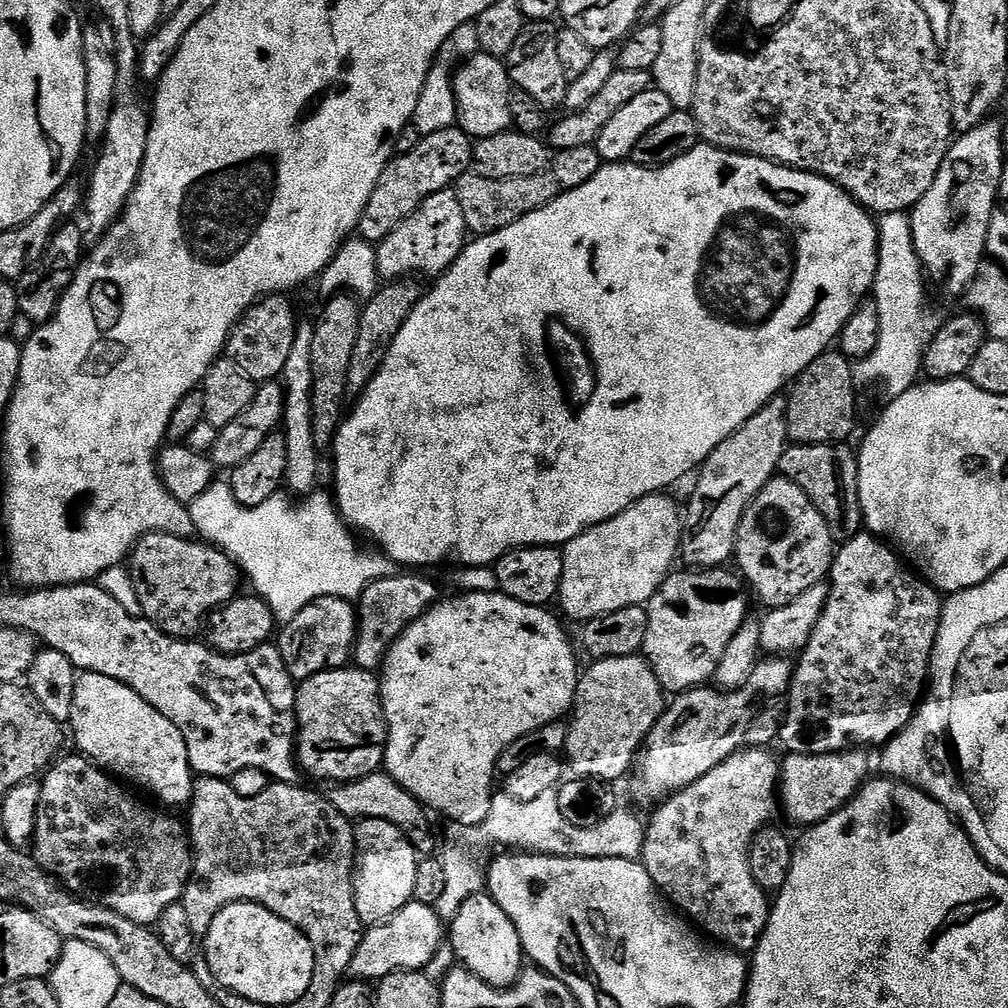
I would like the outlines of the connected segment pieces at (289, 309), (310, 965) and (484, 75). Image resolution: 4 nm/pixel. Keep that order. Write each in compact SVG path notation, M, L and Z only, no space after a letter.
M273 294L257 300L232 329L231 359L243 364L257 381L275 381L283 373L286 362L290 359L290 350L294 350L298 321L296 308L287 300L288 298L284 294Z
M241 898L221 908L205 931L206 952L211 970L224 987L260 1004L292 1006L312 982L318 948L299 923L267 906L254 898Z
M481 50L469 56L456 70L456 106L464 131L473 138L509 131L514 124L512 92L509 65L499 55Z

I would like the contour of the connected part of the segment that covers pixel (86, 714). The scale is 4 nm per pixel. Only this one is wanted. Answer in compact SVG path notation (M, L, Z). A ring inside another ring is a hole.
M81 671L76 678L74 706L70 721L70 732L76 735L76 744L88 759L96 761L101 768L123 778L141 784L148 792L157 796L155 799L163 805L187 805L193 798L194 769L192 752L188 749L188 736L185 729L171 716L158 711L148 700L143 700L129 684L107 672Z

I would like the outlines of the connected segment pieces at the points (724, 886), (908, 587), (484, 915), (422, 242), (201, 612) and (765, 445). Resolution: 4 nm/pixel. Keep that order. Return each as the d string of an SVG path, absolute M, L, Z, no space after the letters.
M741 747L739 752L714 766L710 774L702 774L702 778L690 786L672 793L657 807L661 808L653 814L652 821L647 821L644 833L642 860L648 865L657 885L693 921L701 920L714 935L725 936L728 940L755 942L768 925L770 896L752 873L750 854L752 839L771 821L768 819L775 814L776 808L778 812L777 788L782 779L782 760L764 748L767 747Z
M861 530L849 535L845 540L848 541L841 548L839 545L835 549L832 558L828 601L822 610L822 618L818 618L818 626L814 626L814 630L808 639L808 645L799 653L798 659L800 661L798 659L795 661L792 683L789 684L786 693L784 729L780 731L778 740L779 743L784 743L788 750L827 754L833 750L847 749L849 746L868 746L864 744L887 745L888 741L895 738L911 722L912 715L916 713L917 707L925 695L926 685L930 680L932 651L934 650L936 635L940 629L940 613L942 611L941 589L935 583L925 579L919 571L916 571L917 573L911 572L904 565L905 557L887 539L881 538L879 535L867 530Z
M487 891L475 892L454 913L450 920L450 944L456 956L469 971L484 977L490 984L507 986L514 984L521 972L525 971L526 949L520 927L511 913Z
M452 190L430 194L410 218L402 221L385 240L379 241L376 249L379 275L408 278L416 274L412 272L425 272L431 278L439 277L459 258L468 235L470 229L460 196Z
M168 530L147 532L130 553L130 568L142 585L143 591L139 593L140 606L147 619L155 620L161 626L173 624L176 628L192 628L199 620L207 621L213 612L222 608L229 600L236 599L241 591L241 569L224 548L201 542L199 539L196 541L187 540L184 536L171 536L172 534Z
M784 394L769 400L762 410L738 426L726 442L718 445L699 469L692 501L688 508L686 504L686 539L682 544L682 556L692 563L689 565L714 568L727 565L735 557L742 516L762 486L777 475L784 449L790 443L788 401L789 397Z

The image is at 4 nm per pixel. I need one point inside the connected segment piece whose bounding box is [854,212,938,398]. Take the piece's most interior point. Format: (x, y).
(908, 323)

